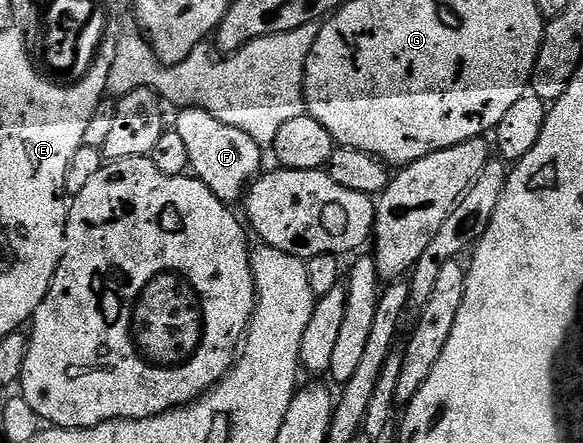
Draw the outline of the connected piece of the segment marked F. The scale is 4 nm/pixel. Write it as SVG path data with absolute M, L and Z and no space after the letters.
M180 109L177 114L174 131L182 135L182 140L186 143L186 152L190 154L189 170L202 183L206 183L210 191L214 191L219 201L239 202L245 196L248 186L261 176L260 144L245 131L222 123L222 119L216 119L208 110Z

